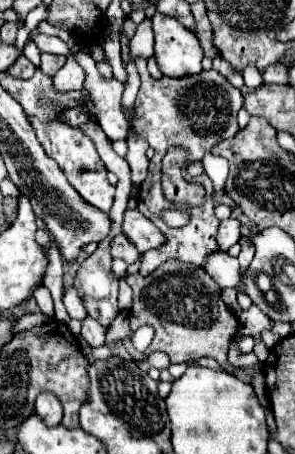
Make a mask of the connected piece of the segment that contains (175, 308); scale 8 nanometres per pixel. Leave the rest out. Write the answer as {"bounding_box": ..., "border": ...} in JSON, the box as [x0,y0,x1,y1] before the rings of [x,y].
{"bounding_box":[122,261,260,383],"border":[[[166,261],[160,265],[156,271],[150,275],[124,275],[126,283],[134,291],[132,299],[132,309],[130,309],[130,329],[136,331],[142,325],[154,327],[154,339],[146,353],[140,353],[132,347],[130,337],[122,339],[126,351],[132,355],[134,361],[144,361],[152,351],[164,351],[168,353],[172,363],[184,363],[190,359],[200,359],[200,357],[212,357],[220,363],[220,367],[244,383],[252,383],[256,371],[260,369],[258,365],[250,367],[234,367],[228,363],[228,345],[234,339],[234,335],[240,329],[240,321],[236,319],[234,311],[224,305],[220,299],[220,287],[212,277],[202,269],[202,267],[190,267],[182,261]]]}

